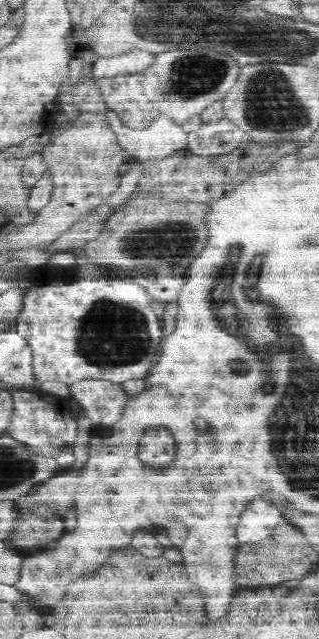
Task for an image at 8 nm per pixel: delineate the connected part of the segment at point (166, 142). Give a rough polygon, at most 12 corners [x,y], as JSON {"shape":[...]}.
{"shape":[[111,109],[104,116],[121,147],[141,161],[188,145],[188,131],[165,113],[141,129]]}

